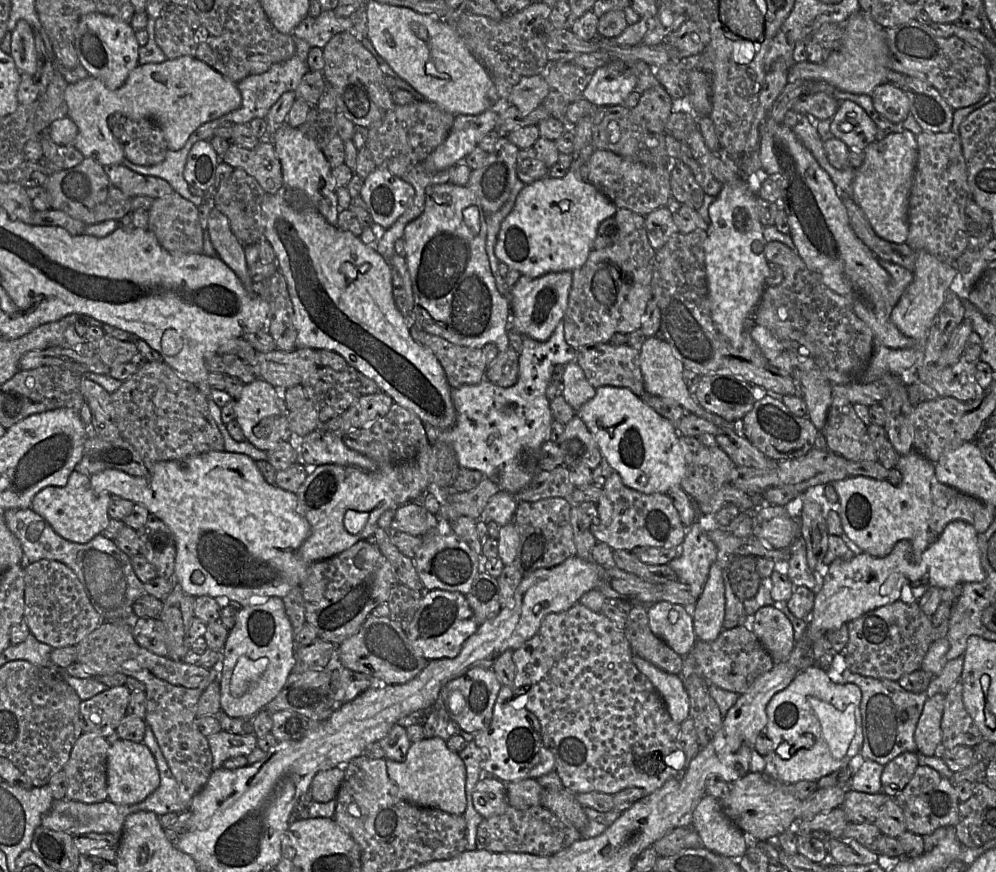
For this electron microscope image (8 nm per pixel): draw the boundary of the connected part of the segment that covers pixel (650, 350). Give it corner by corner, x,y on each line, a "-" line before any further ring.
656,336
647,337
639,353
645,392
672,400
678,403
686,412
695,414
702,419
706,417
706,412
708,411
700,406
688,390
683,379
684,366
675,357
670,345
666,341
658,339

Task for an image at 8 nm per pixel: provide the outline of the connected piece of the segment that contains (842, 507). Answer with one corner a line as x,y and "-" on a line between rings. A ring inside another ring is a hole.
915,451
900,456
897,468
902,475
902,481
897,486
891,485
887,480
877,480
864,476
848,476
843,480
831,483
838,495
839,511
844,533
853,541
861,552
872,556
882,557
891,552
895,544
907,539
912,543
912,553
909,557
913,563
921,560
922,553
929,546
927,540
929,519
932,507
931,485
935,480
935,463

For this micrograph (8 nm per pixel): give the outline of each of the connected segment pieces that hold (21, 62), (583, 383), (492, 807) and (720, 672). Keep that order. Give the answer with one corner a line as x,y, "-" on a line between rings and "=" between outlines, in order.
19,20
11,31
11,56
21,73
34,76
37,71
37,53
32,27
=
575,361
565,365
563,390
565,401
577,411
595,397
596,389
589,383
583,370
=
494,776
480,779
473,790
472,801
484,818
502,814
509,806
506,783
=
738,625
723,630
713,641
698,641
693,648
700,674
710,685
716,685
724,690
745,693
764,673
771,670
774,660
750,629
749,625

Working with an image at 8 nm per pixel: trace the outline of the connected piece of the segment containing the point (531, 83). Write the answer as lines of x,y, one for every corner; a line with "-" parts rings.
543,74
523,77
513,86
507,104
529,113
542,105
548,92
549,86

